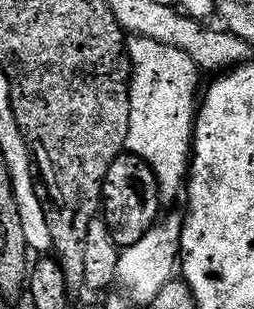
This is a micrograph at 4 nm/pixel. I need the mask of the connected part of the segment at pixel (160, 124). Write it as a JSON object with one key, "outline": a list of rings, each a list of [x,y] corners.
{"outline":[[[157,40],[132,42],[129,47],[131,60],[131,112],[129,113],[129,137],[126,150],[141,157],[153,169],[159,182],[159,197],[164,204],[182,196],[189,178],[189,164],[195,137],[195,117],[201,71],[181,49],[170,47]]]}

